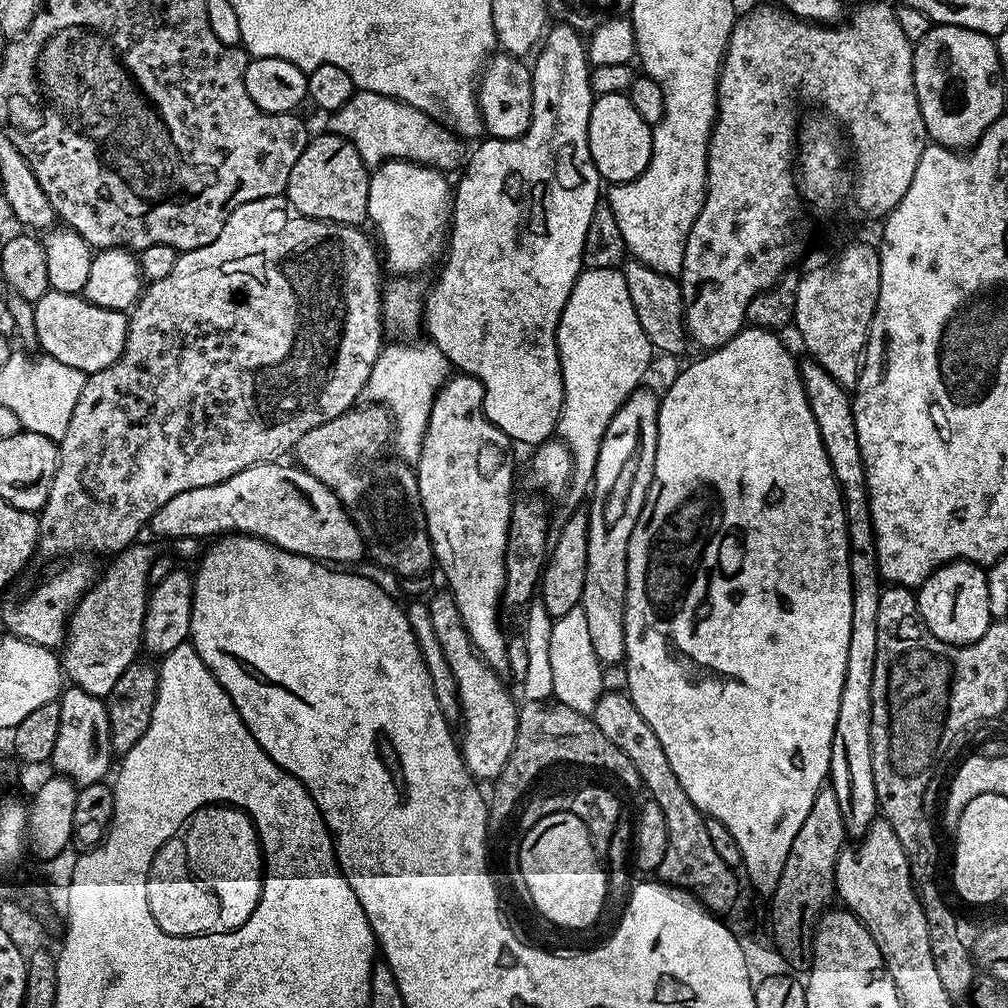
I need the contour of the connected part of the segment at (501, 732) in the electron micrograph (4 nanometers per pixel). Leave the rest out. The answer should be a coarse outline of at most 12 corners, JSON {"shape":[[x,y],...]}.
{"shape":[[451,592],[427,606],[458,682],[460,755],[495,781],[514,750],[517,701],[476,653]]}

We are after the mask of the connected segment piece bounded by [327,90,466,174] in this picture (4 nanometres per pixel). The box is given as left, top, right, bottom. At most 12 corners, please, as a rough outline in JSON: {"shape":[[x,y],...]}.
{"shape":[[357,90],[327,131],[372,170],[388,160],[452,174],[465,141],[414,106]]}

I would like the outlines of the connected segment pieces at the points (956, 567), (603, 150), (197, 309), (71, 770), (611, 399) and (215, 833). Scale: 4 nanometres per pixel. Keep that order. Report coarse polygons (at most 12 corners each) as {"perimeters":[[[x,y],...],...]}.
{"perimeters":[[[951,560],[919,585],[924,625],[975,644],[994,623],[988,573]],[[623,92],[596,96],[588,145],[609,185],[646,170],[652,130]],[[284,194],[143,289],[41,557],[287,457],[386,340],[364,230]],[[68,686],[51,766],[80,788],[113,771],[108,706]],[[620,268],[560,315],[568,449],[595,454],[654,357]],[[199,808],[182,839],[197,870],[224,878],[219,922],[236,931],[261,900],[251,818]]]}

